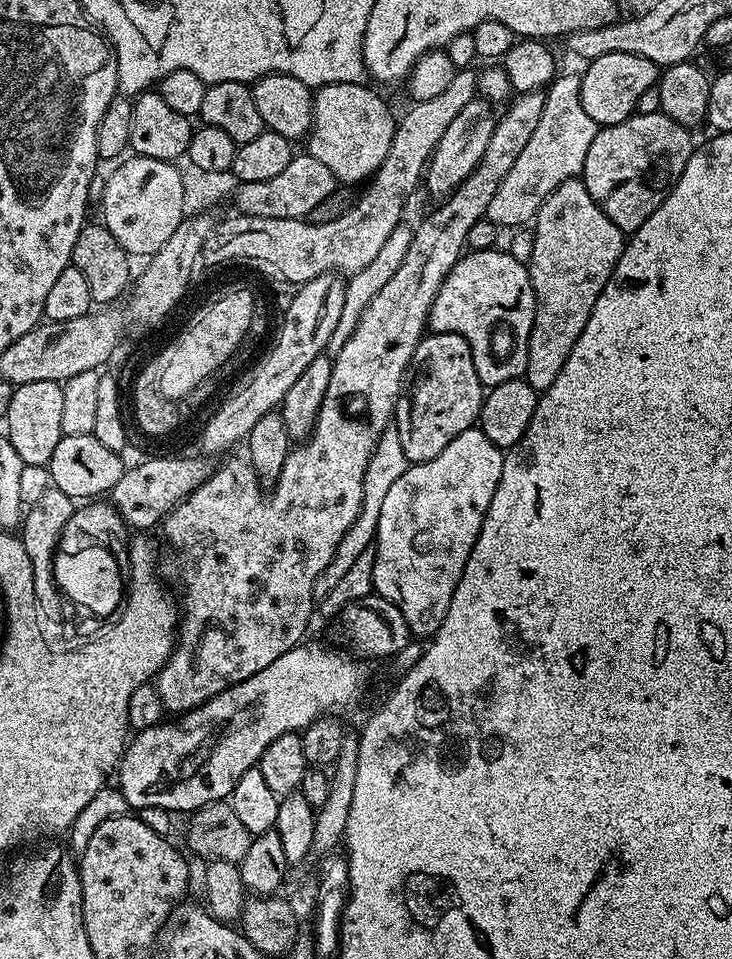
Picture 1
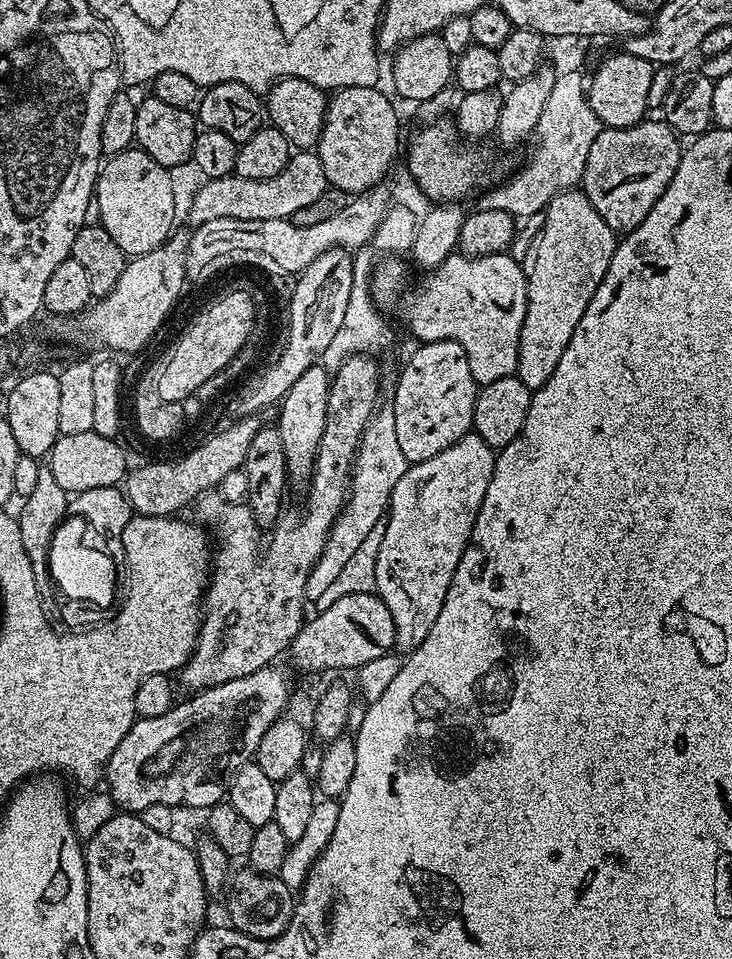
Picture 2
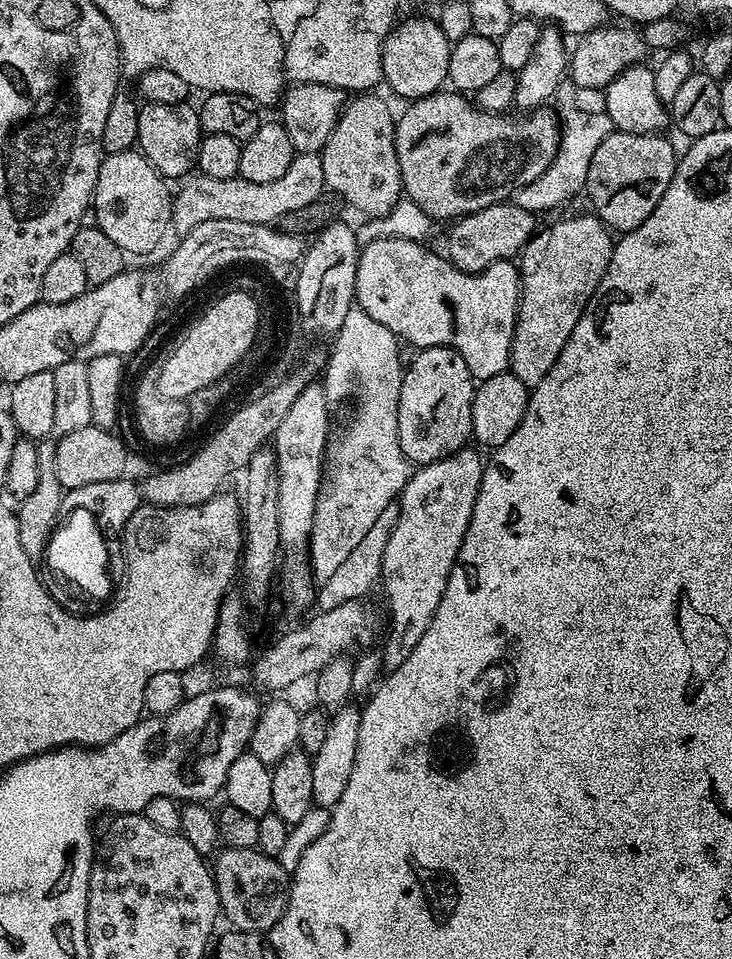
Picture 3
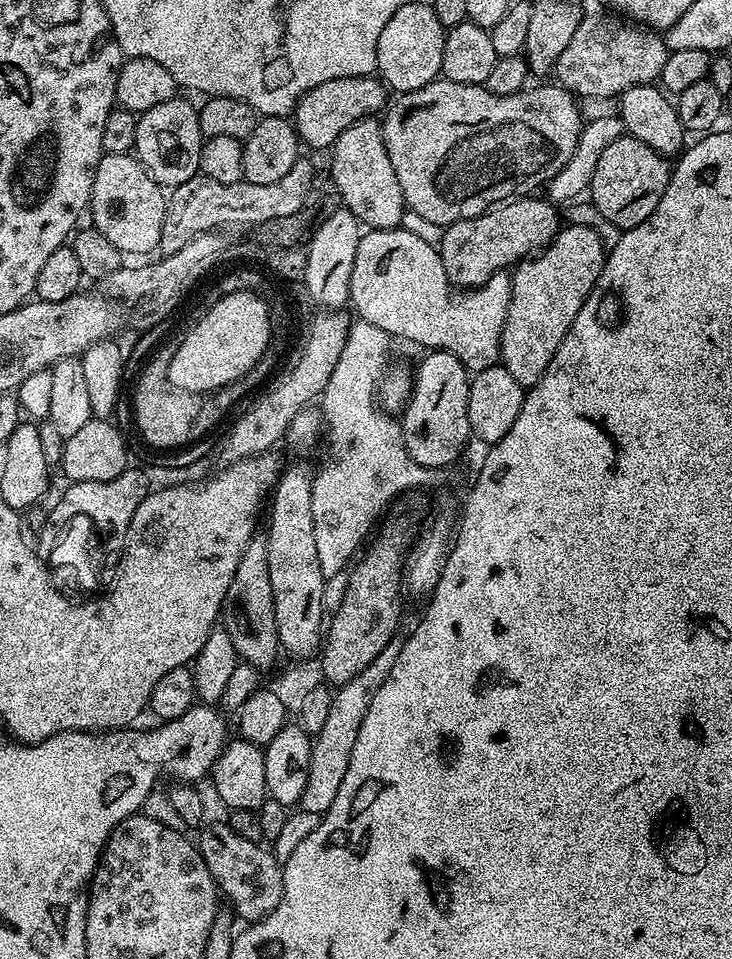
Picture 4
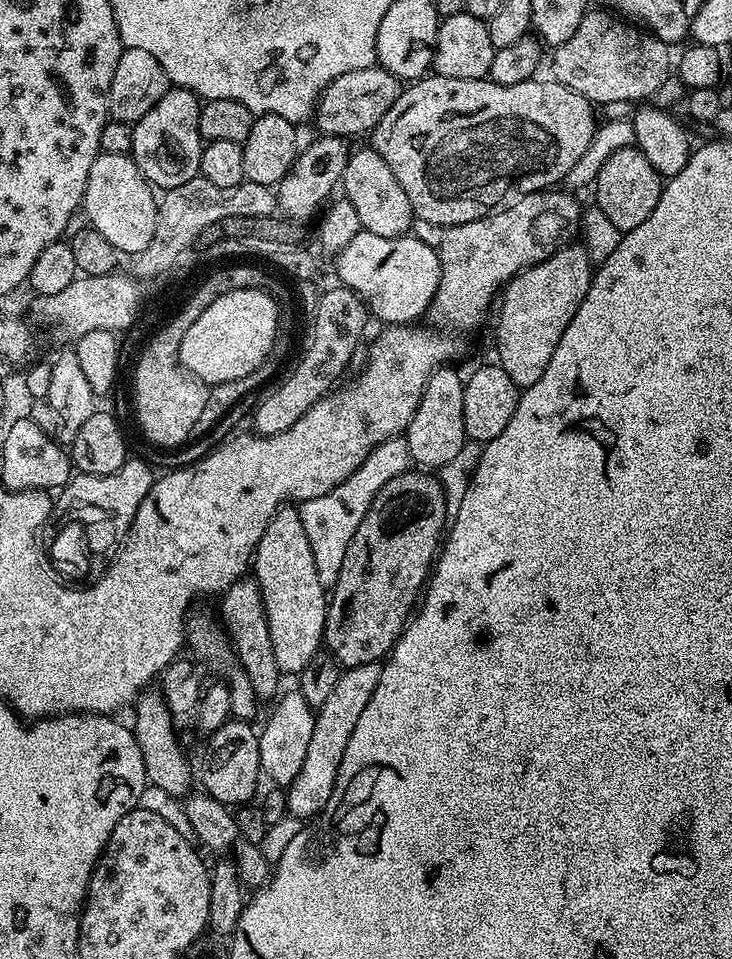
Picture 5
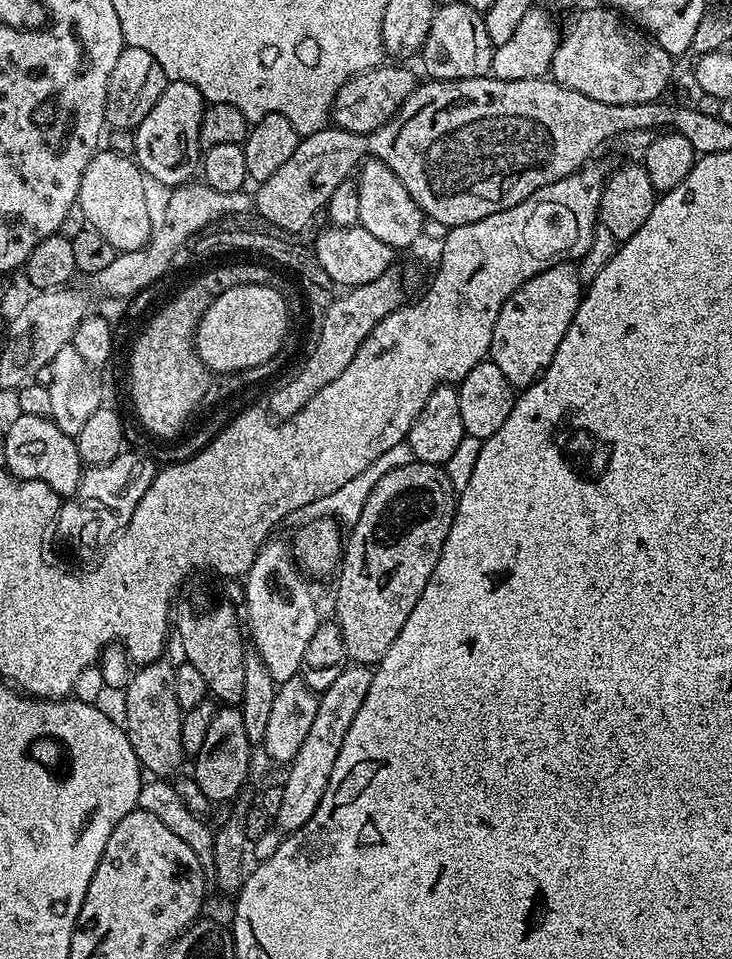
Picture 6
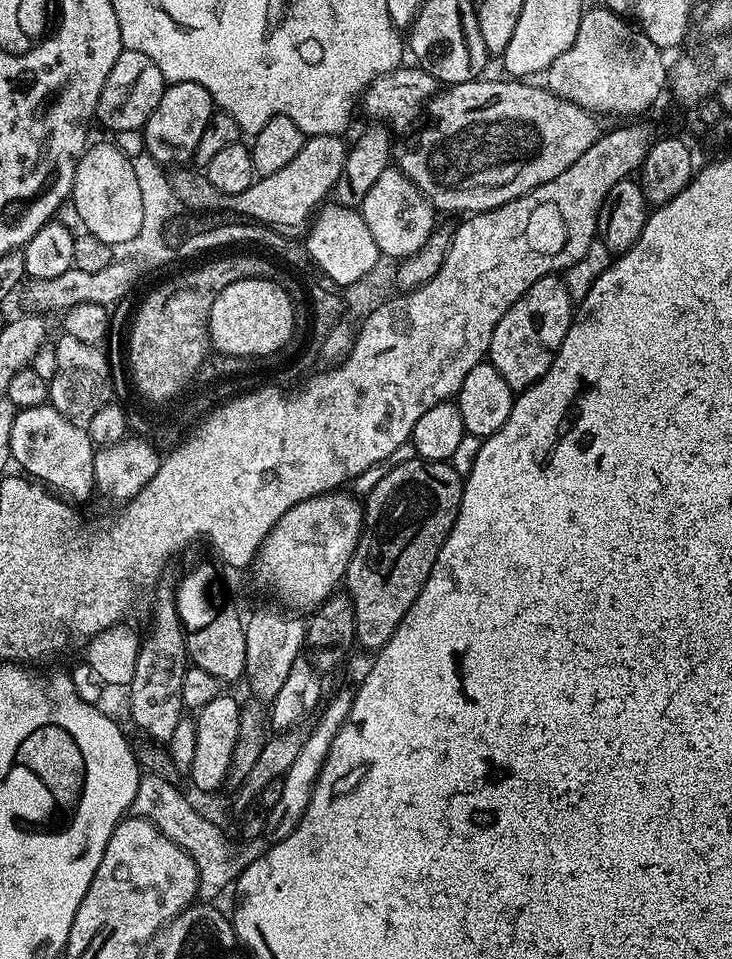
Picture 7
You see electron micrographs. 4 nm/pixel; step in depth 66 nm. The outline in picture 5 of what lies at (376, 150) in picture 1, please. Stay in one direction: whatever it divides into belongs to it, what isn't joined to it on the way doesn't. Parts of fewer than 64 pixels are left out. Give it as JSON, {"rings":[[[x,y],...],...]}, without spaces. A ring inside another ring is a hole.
{"rings":[[[364,146],[351,153],[346,162],[344,179],[342,181],[343,195],[354,206],[358,213],[358,222],[363,231],[370,234],[379,234],[381,238],[394,238],[403,236],[413,227],[414,217],[410,198],[406,198],[406,190],[398,186],[398,178],[390,171],[390,166],[370,146]]]}

